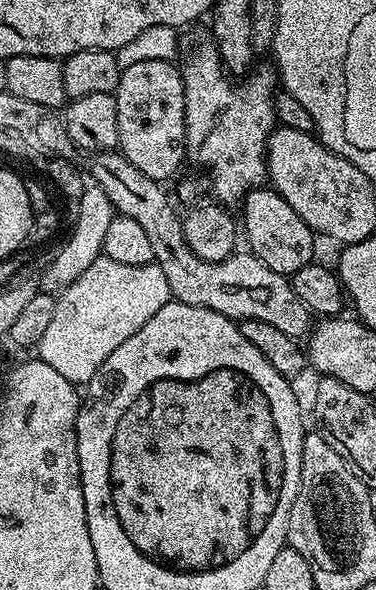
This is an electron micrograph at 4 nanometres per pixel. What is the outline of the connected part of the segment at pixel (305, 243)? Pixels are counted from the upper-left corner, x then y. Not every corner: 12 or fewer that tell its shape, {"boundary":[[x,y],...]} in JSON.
{"boundary":[[272,187],[244,198],[248,252],[292,278],[314,264],[313,229]]}

